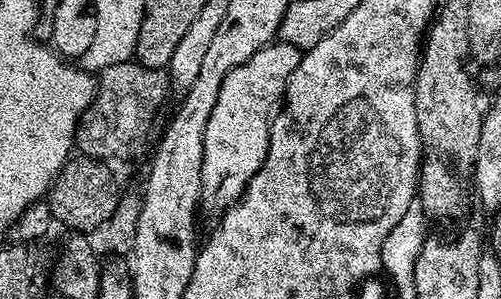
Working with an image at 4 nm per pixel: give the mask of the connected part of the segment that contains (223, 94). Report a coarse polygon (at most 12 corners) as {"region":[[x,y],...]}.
{"region":[[273,41],[222,80],[203,193],[240,201],[301,53]]}

